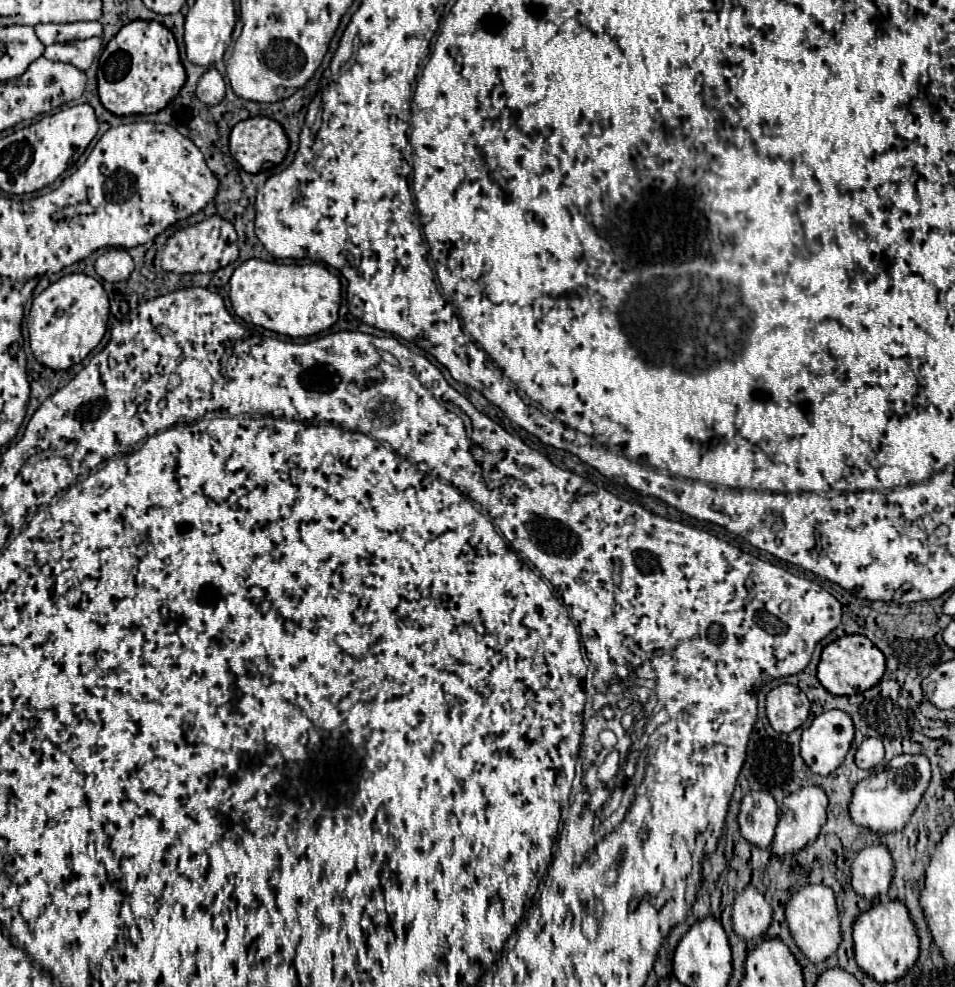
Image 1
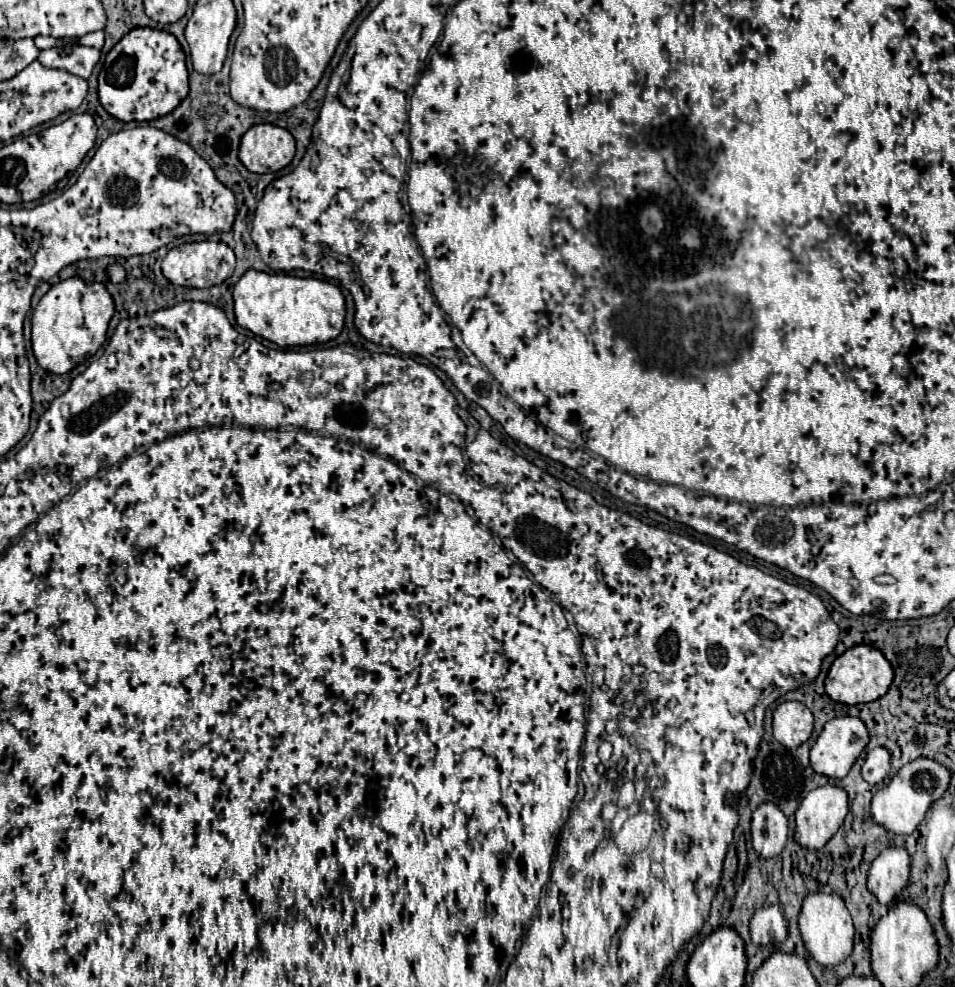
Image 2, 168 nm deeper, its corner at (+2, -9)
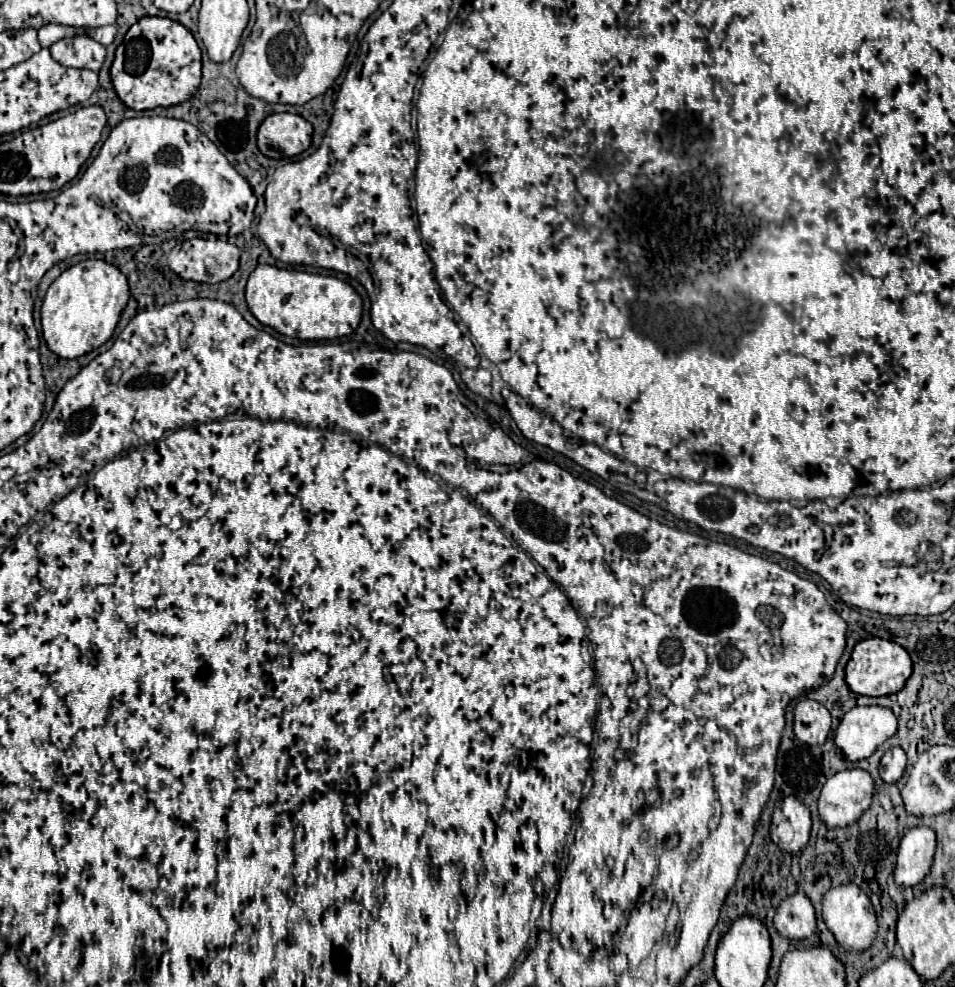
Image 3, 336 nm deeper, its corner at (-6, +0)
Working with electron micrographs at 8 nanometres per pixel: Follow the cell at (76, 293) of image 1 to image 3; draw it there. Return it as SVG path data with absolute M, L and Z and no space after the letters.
M83 260L67 268L47 290L41 306L43 338L51 352L61 358L79 358L105 344L129 302L129 286L125 274L105 260Z

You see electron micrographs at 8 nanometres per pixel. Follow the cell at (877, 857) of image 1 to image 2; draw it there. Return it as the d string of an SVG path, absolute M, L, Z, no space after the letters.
M887 847L871 863L867 875L867 889L881 905L889 905L909 879L909 855L901 847Z

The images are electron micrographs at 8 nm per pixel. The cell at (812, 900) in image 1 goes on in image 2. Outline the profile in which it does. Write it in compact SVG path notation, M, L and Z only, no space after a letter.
M809 893L799 913L799 931L807 953L823 967L839 965L853 951L853 923L843 899L835 893Z

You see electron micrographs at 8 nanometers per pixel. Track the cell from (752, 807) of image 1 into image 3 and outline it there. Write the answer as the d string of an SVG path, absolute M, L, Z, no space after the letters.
M795 796L775 804L771 820L771 840L785 852L799 854L811 836L811 812Z

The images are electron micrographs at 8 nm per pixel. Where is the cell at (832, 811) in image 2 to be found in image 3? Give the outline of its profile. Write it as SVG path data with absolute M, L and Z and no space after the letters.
M861 768L837 772L827 780L819 796L819 816L827 828L855 824L871 806L875 782Z

